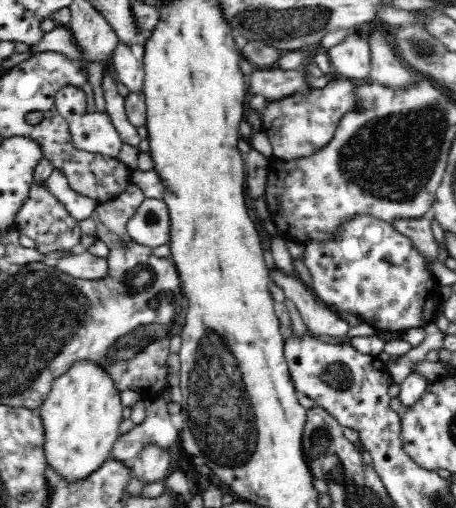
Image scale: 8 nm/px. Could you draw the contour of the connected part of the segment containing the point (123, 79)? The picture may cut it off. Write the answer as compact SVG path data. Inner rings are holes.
M119 43L117 51L113 51L113 67L117 73L117 81L127 87L130 93L142 93L144 85L144 66L133 55L127 46Z

